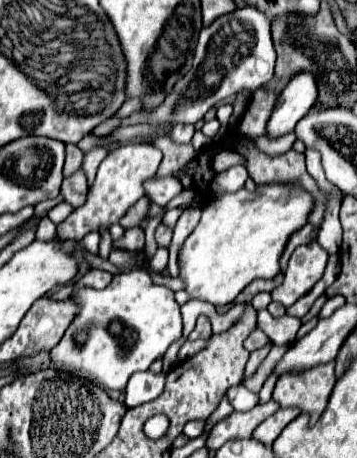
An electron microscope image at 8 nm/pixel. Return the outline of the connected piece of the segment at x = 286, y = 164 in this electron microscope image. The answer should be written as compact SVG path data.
M249 143L245 147L239 147L239 151L247 157L247 169L253 171L253 181L257 185L299 183L307 193L311 193L315 199L315 205L313 205L313 211L309 213L309 223L321 225L321 215L325 211L323 195L321 195L315 179L305 169L305 155L303 153L297 153L291 149L285 155L267 157L267 155L259 153Z

